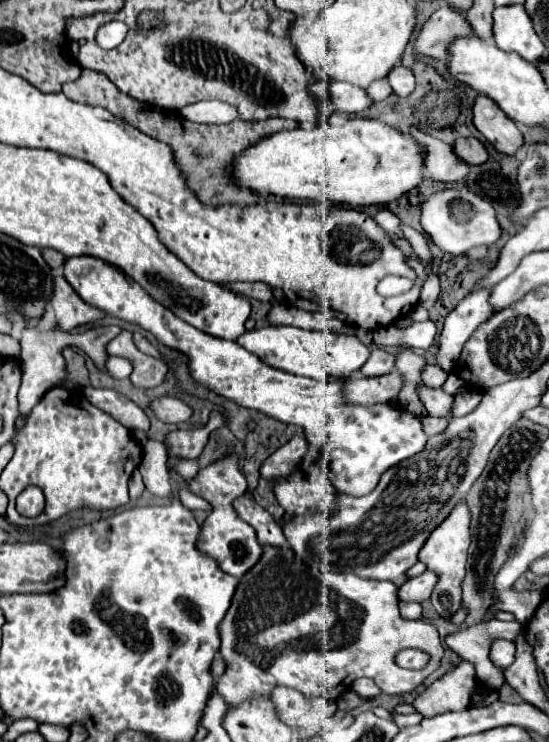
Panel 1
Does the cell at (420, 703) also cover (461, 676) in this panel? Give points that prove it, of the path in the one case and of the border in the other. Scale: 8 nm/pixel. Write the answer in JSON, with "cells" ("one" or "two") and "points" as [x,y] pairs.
{"cells":"one","points":[[441,689]]}

